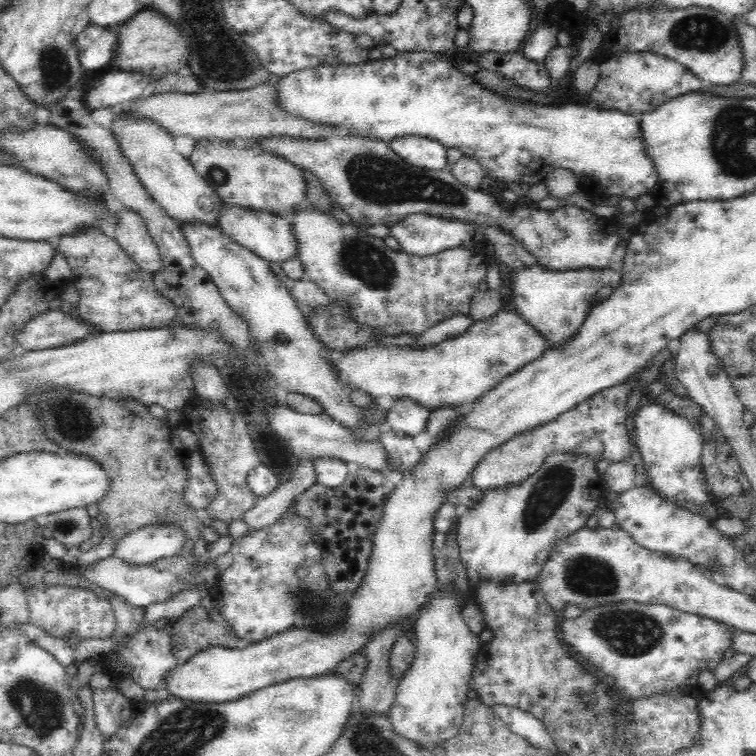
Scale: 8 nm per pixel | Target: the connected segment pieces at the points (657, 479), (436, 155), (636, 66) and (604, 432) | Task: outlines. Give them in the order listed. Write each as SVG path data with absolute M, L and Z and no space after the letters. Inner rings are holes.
M651 402L638 409L634 424L636 425L634 434L642 454L642 461L644 461L648 486L664 501L674 504L688 502L698 506L714 505L715 502L702 467L702 450L705 440L699 424L693 424L686 417L670 411L658 402Z
M401 136L392 140L389 147L401 159L404 159L412 166L435 171L445 170L447 160L446 145L432 140L430 137Z
M627 52L626 54L598 61L600 80L588 100L598 109L618 110L641 116L652 112L656 106L674 97L702 90L704 84L694 74L675 60L649 52Z
M627 383L617 384L601 390L561 414L556 420L542 424L518 434L506 444L498 446L488 452L478 467L470 475L472 486L480 491L494 491L510 487L516 482L528 480L536 473L547 457L553 453L572 453L572 455L586 455L594 461L608 460L610 463L629 462L632 458L632 438L626 428L626 404L632 392L632 386Z

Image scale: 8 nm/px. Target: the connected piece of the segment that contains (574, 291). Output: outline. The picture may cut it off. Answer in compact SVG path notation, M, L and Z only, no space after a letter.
M536 264L525 269L514 269L508 274L507 280L515 310L544 335L545 344L550 348L563 345L577 335L587 312L593 307L592 301L598 289L602 286L618 288L621 283L621 270L606 268L548 271Z

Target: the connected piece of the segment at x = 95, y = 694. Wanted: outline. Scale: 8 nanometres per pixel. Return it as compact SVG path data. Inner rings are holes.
M116 688L92 689L94 722L96 728L108 740L114 732L134 715L136 706L128 708L128 697Z

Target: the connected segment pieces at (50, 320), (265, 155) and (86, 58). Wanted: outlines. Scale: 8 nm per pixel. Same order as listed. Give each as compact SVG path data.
M48 310L24 323L14 338L28 351L46 350L84 340L91 335L91 327L75 315Z
M200 139L189 156L198 175L214 190L222 201L238 207L288 216L294 209L306 207L306 181L302 169L278 155L248 147L239 142L220 142Z
M89 25L75 41L80 64L88 70L100 70L113 60L118 35L115 29Z

